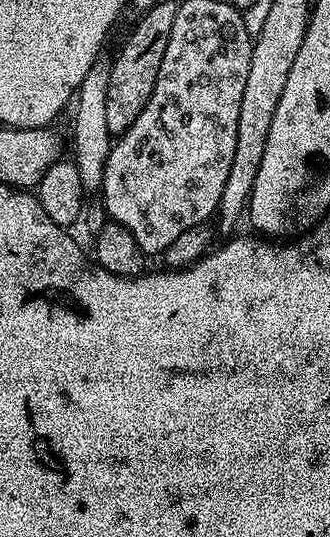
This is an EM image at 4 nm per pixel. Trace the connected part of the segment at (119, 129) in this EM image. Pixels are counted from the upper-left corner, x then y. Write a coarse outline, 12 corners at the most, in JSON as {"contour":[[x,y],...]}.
{"contour":[[128,28],[109,63],[107,129],[120,137],[151,101],[167,33]]}

